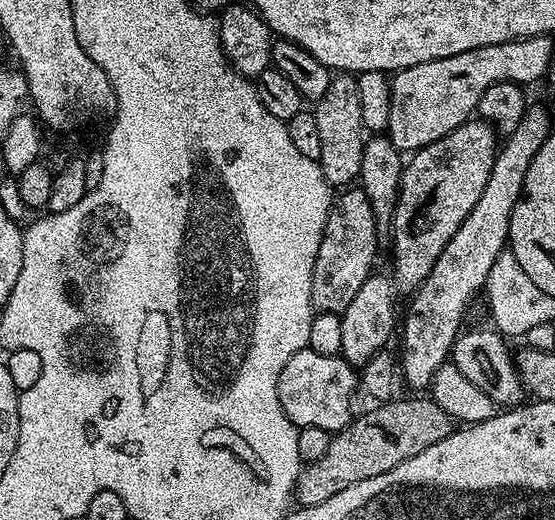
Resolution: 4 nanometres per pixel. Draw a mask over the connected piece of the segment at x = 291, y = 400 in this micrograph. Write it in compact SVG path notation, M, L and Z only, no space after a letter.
M307 349L292 353L288 365L284 365L278 382L278 396L284 413L295 427L315 427L337 433L343 431L351 421L354 387L356 391L359 383L354 364L341 355L325 355Z

